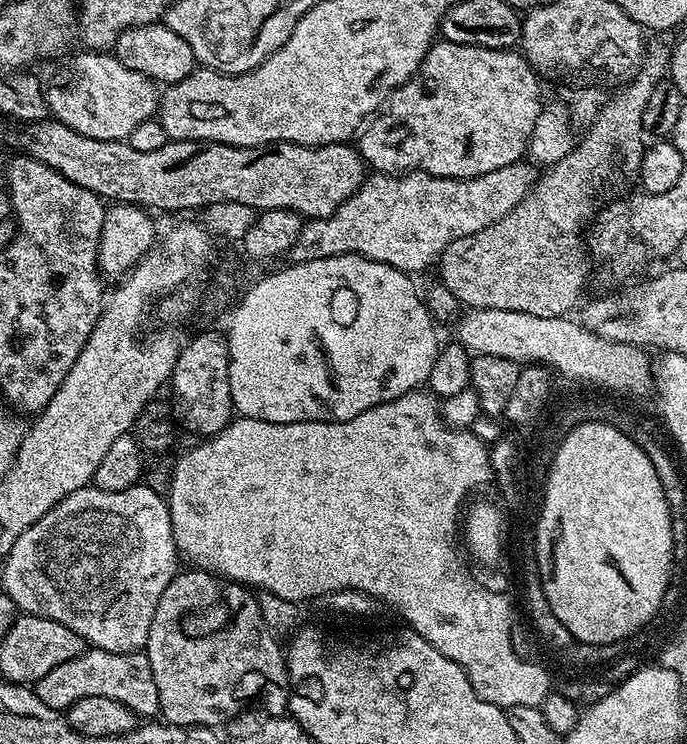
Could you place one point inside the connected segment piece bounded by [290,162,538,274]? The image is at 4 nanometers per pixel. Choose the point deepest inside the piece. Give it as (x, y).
(406, 220)

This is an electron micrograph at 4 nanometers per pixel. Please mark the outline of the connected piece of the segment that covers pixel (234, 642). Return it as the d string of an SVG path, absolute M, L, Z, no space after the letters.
M201 568L179 571L162 592L151 620L144 653L158 687L159 713L169 724L218 728L238 715L244 702L262 693L271 717L287 711L290 689L285 653L278 644L279 639L262 618L259 599L255 595L249 600L240 596L243 585L233 582L230 586L240 616L236 616L236 624L232 624L228 632L208 636L208 640L184 640L184 636L180 636L180 628L176 628L180 612L192 608L200 596L208 596L208 592L216 592L216 588L220 588L220 578L211 571Z

